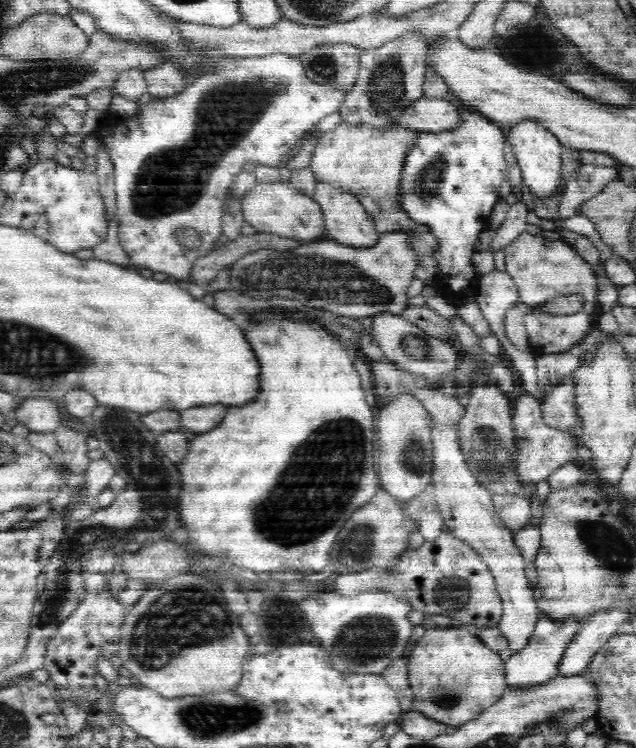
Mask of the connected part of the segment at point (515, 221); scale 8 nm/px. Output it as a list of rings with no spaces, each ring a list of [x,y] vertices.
[[[519,196],[516,204],[510,206],[506,220],[496,229],[497,234],[489,246],[492,253],[499,250],[504,251],[518,235],[526,232],[526,215],[528,212],[529,210]]]

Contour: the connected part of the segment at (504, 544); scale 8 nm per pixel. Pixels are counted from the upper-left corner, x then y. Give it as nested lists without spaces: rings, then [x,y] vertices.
[[[367,360],[374,376],[373,393],[376,395],[378,406],[388,399],[394,398],[400,392],[413,394],[414,398],[421,401],[421,405],[428,411],[431,418],[432,472],[430,493],[433,495],[439,508],[440,516],[456,538],[471,543],[476,551],[483,557],[487,567],[496,576],[496,587],[500,599],[503,600],[503,614],[498,630],[505,636],[508,645],[514,653],[519,653],[531,644],[531,638],[538,624],[539,604],[536,603],[535,590],[530,587],[524,572],[526,559],[514,544],[511,530],[502,522],[496,513],[492,502],[493,493],[486,490],[472,475],[466,464],[460,435],[458,435],[458,422],[464,416],[465,407],[461,399],[444,394],[441,388],[436,388],[422,375],[414,375],[396,365],[386,361]]]

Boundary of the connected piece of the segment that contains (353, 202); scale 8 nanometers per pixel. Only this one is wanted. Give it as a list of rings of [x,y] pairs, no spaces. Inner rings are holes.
[[[318,180],[316,186],[313,187],[312,197],[322,209],[326,239],[343,243],[348,247],[372,248],[376,244],[380,235],[374,223],[370,220],[363,204],[356,198],[356,195],[351,193],[351,190],[347,190],[347,187]]]

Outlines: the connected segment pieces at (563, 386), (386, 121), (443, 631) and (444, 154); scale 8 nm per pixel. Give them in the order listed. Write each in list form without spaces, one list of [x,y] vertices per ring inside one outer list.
[[[571,375],[545,396],[541,403],[541,415],[548,426],[573,431],[578,423],[574,386],[574,376]]]
[[[408,31],[396,39],[384,42],[381,46],[365,50],[360,55],[360,72],[338,113],[342,123],[367,124],[376,128],[392,129],[394,120],[400,116],[405,106],[420,99],[423,95],[423,84],[427,72],[426,54],[430,40],[422,31]]]
[[[434,628],[418,642],[412,652],[408,680],[412,689],[412,710],[426,718],[460,728],[480,717],[506,692],[505,662],[483,640],[464,628]]]
[[[462,110],[462,126],[432,133],[422,131],[414,138],[406,154],[397,202],[408,217],[430,228],[438,243],[431,252],[440,264],[440,282],[456,292],[464,292],[474,284],[470,258],[472,244],[484,228],[491,224],[491,212],[499,200],[503,185],[508,183],[508,164],[504,159],[506,130],[474,112]]]

